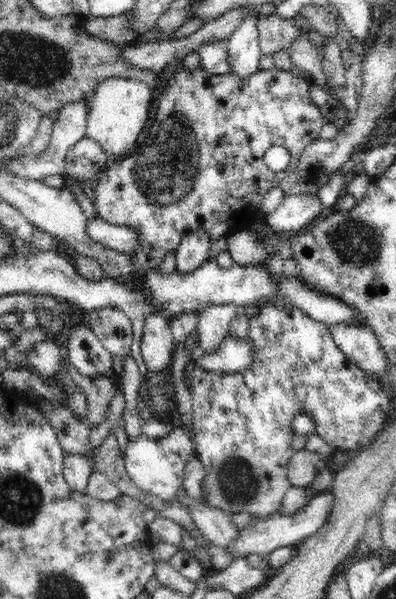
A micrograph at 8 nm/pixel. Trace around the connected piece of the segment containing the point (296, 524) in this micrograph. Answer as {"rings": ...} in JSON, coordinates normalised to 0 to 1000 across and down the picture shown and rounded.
{"rings":[[[823,820],[808,826],[785,825],[783,838],[763,848],[758,855],[740,861],[687,860],[667,868],[649,870],[634,878],[616,881],[604,893],[601,903],[571,917],[576,923],[596,932],[621,933],[626,925],[674,927],[702,915],[735,913],[755,910],[773,898],[788,895],[828,870],[828,861],[846,845],[846,828],[836,820]]]}

